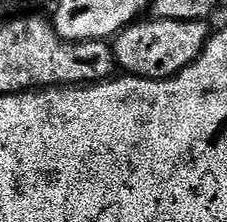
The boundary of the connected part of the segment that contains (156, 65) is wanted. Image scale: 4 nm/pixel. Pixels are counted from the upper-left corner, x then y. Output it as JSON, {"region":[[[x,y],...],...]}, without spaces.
{"region":[[[161,18],[144,21],[137,20],[127,26],[111,43],[117,67],[137,78],[172,78],[198,60],[210,37],[207,21],[183,22]]]}

